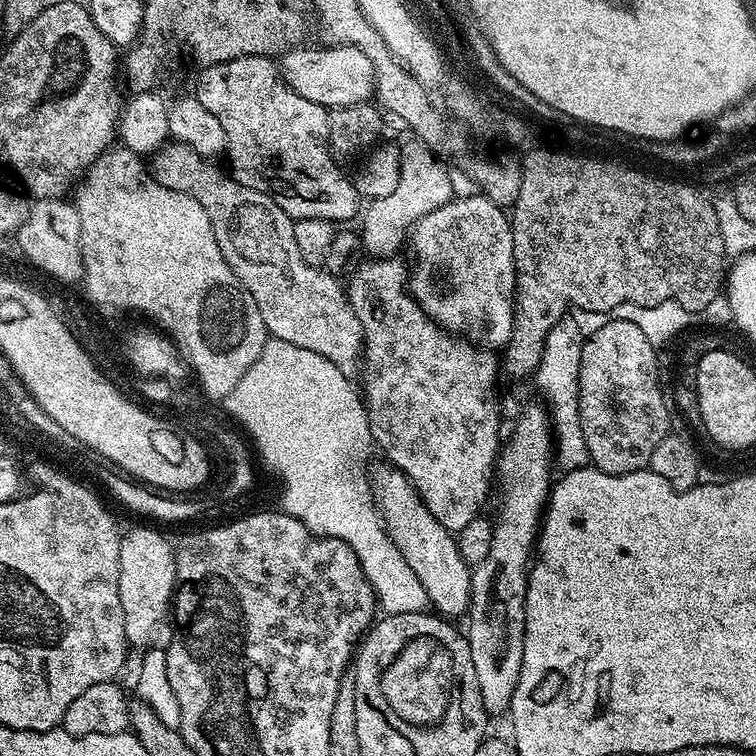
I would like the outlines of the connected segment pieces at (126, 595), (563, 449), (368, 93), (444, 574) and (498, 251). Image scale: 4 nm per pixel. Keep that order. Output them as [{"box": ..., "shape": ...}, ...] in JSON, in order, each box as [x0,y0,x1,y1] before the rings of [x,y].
[{"box":[118,526,176,649],"shape":[[[144,526],[148,528],[132,528],[123,533],[120,538],[120,557],[118,558],[118,598],[122,598],[122,618],[126,622],[126,638],[128,639],[129,645],[133,649],[144,648],[152,640],[152,635],[156,632],[156,627],[164,620],[164,615],[169,615],[170,609],[174,604],[174,593],[176,590],[176,549],[174,547],[173,541],[167,540],[162,533],[159,532],[159,527],[156,526]]]},{"box":[534,315,590,472],"shape":[[[571,315],[564,316],[547,335],[546,342],[543,344],[542,358],[534,373],[534,381],[536,380],[542,387],[547,400],[552,403],[550,419],[555,432],[554,458],[557,467],[564,472],[573,472],[574,469],[587,467],[590,462],[585,435],[582,432],[580,408],[581,354],[585,339],[576,318]]]},{"box":[278,44,376,108],"shape":[[[353,44],[308,48],[297,46],[281,55],[278,67],[284,83],[296,94],[327,108],[348,108],[367,103],[375,95],[376,79],[370,58]]]},{"box":[370,466,472,617],"shape":[[[395,466],[383,467],[371,473],[370,483],[376,510],[380,513],[392,544],[398,546],[410,570],[414,570],[418,582],[422,582],[422,590],[426,590],[429,605],[441,617],[463,617],[472,603],[472,568],[462,558],[457,537],[448,532],[446,526],[434,518],[434,514],[430,514],[416,491],[416,485],[405,472]]]},{"box":[410,194,516,345],"shape":[[[483,194],[476,196],[457,195],[450,203],[443,204],[438,210],[430,210],[421,220],[417,220],[410,229],[410,242],[412,238],[412,256],[416,259],[416,277],[410,280],[410,295],[420,309],[428,315],[433,324],[444,329],[449,334],[466,334],[462,332],[477,332],[488,344],[507,345],[512,337],[514,326],[514,314],[516,313],[516,267],[514,266],[514,242],[512,241],[512,226],[505,209],[499,208],[494,202],[490,202]]]}]

